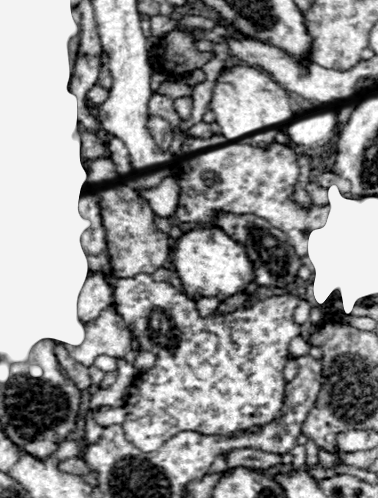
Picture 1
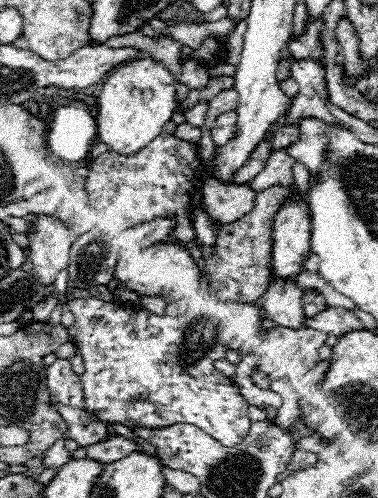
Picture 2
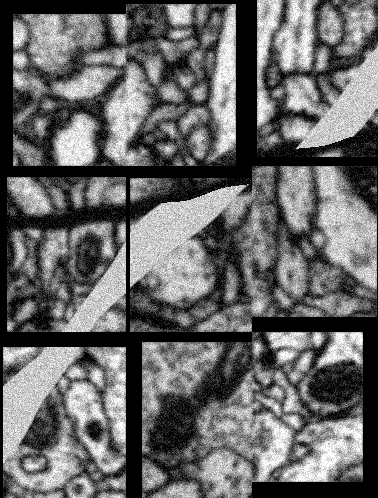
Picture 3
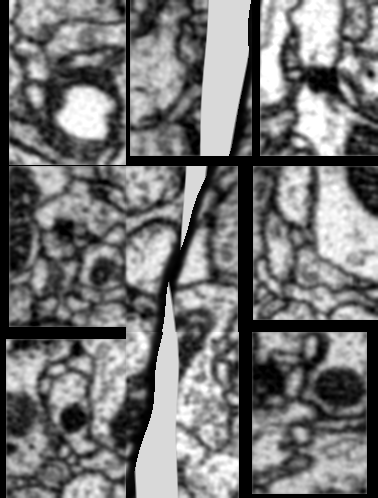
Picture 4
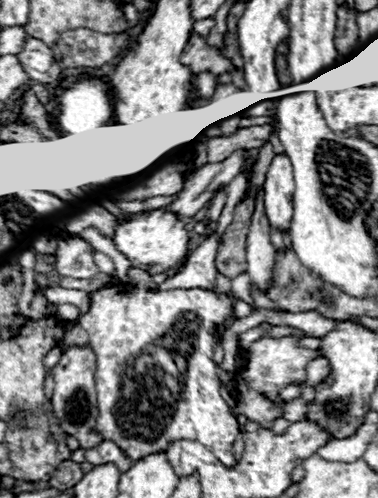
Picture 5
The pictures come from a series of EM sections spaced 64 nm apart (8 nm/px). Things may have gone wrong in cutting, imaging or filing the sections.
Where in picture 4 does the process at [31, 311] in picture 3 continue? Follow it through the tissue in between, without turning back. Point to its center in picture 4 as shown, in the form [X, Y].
[14, 307]

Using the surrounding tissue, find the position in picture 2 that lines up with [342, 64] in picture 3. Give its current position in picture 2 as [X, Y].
[358, 69]

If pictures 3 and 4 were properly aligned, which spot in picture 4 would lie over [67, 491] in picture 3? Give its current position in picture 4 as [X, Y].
[44, 477]

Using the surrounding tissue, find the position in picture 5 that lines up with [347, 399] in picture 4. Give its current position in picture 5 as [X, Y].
[341, 425]

